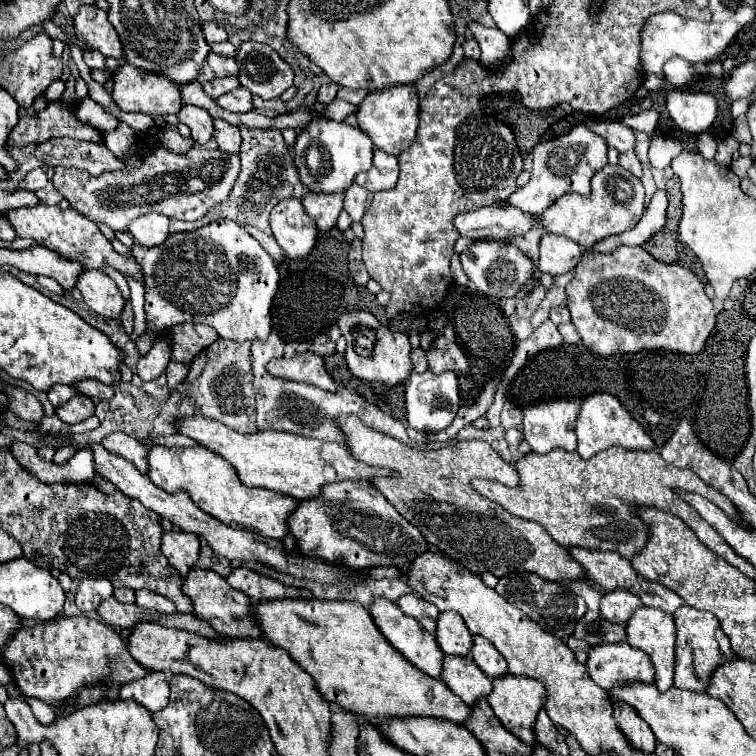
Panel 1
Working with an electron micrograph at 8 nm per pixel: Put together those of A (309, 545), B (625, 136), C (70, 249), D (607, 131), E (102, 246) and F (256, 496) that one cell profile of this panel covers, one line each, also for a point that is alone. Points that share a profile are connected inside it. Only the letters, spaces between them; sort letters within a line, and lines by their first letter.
A
B D
C E
F

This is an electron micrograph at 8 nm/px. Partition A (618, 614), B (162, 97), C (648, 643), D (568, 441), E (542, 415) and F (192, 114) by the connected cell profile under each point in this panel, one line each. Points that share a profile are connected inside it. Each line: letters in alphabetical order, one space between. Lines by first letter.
A
B
C
D E
F

